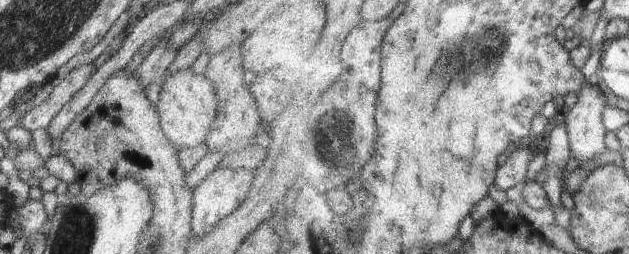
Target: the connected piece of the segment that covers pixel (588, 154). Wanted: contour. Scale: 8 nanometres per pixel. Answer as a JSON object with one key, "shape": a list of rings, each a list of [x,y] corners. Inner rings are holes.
{"shape":[[[592,78],[592,80],[594,81],[590,82],[580,92],[578,96],[579,101],[577,101],[566,117],[572,153],[581,162],[580,166],[593,161],[593,159],[597,159],[600,153],[603,155],[608,147],[608,129],[607,125],[605,125],[605,111],[607,111],[607,107],[610,104],[609,97],[605,94],[602,83],[595,78]]]}

